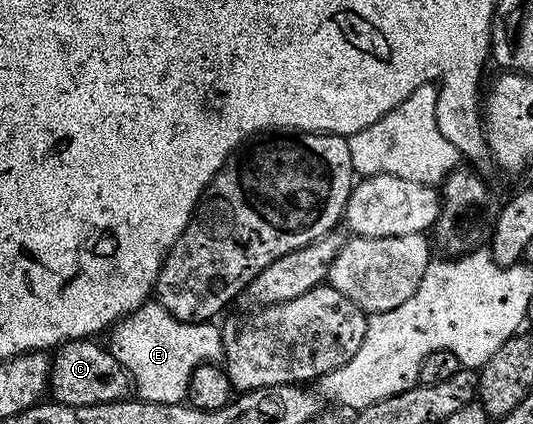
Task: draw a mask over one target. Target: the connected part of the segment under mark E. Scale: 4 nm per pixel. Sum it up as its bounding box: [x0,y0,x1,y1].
[110,298,225,405]

